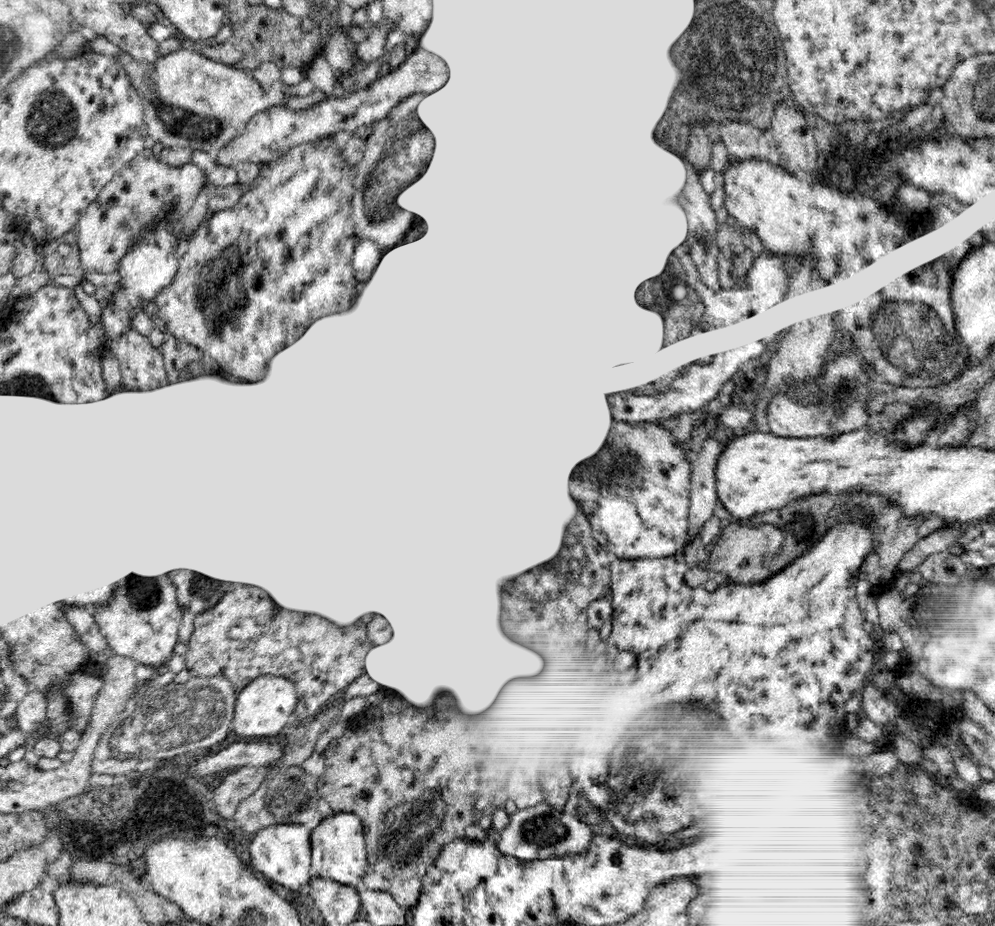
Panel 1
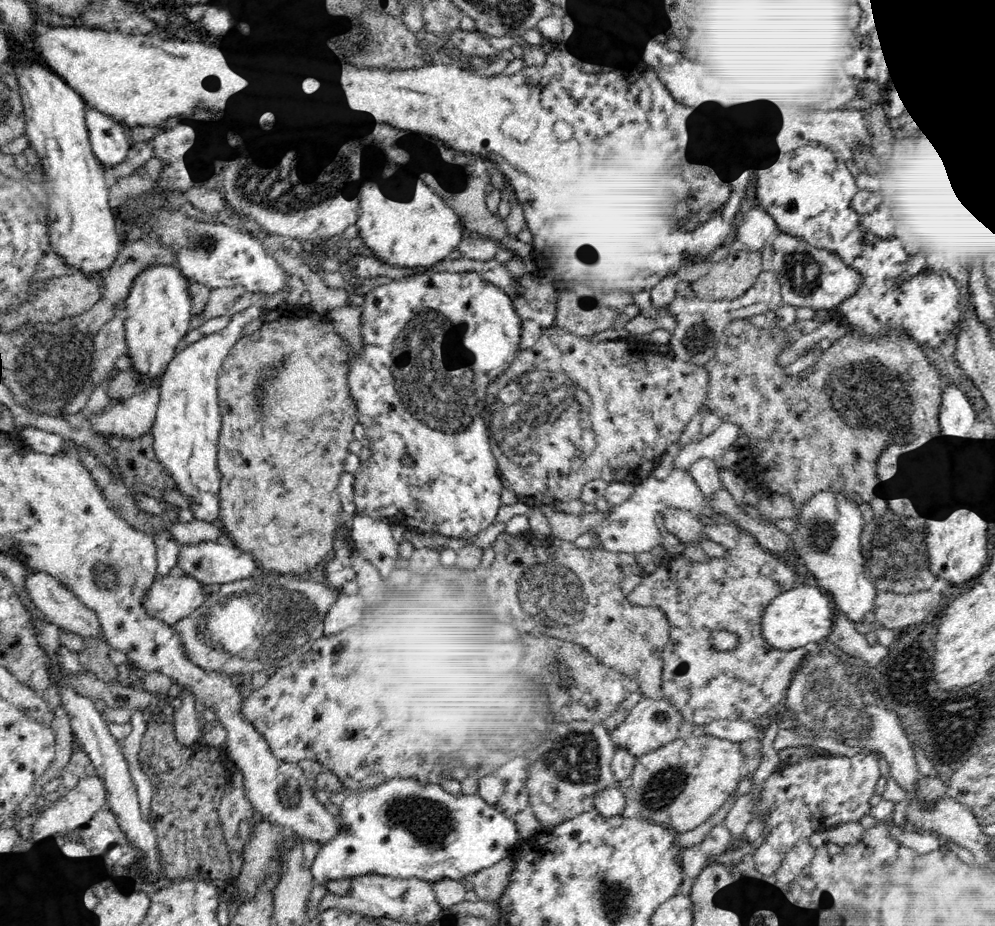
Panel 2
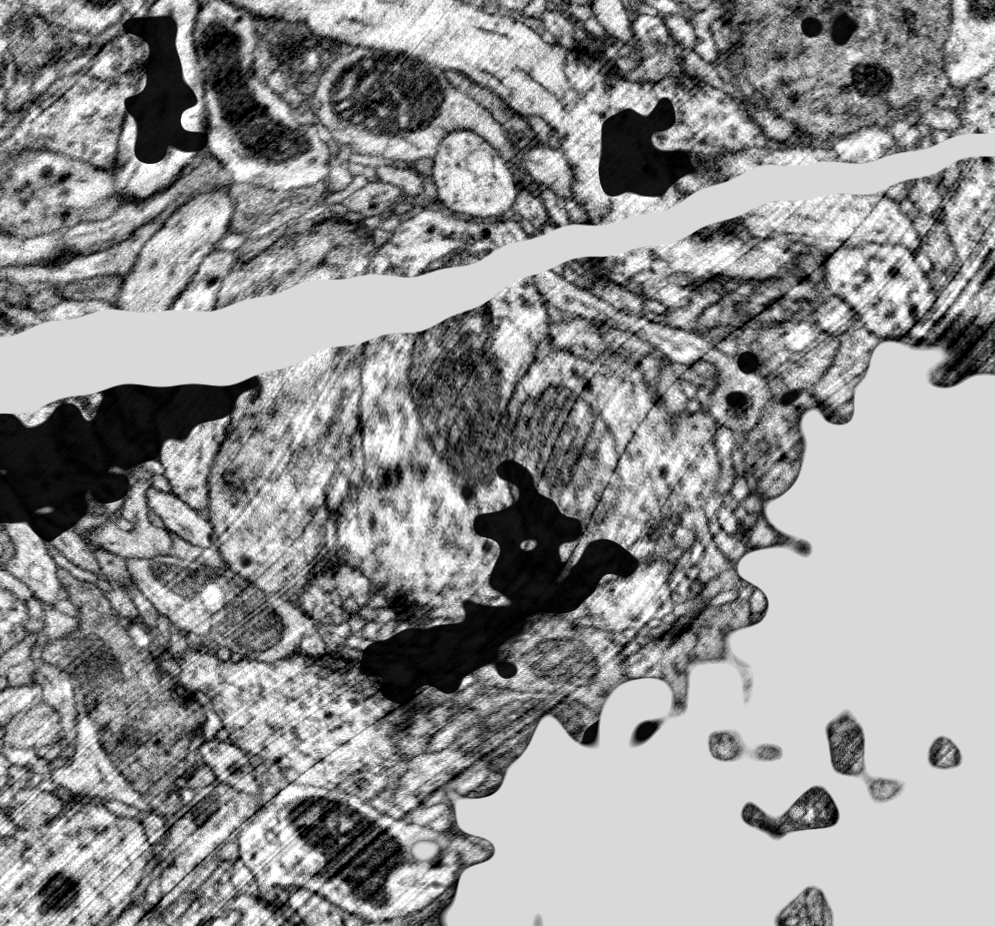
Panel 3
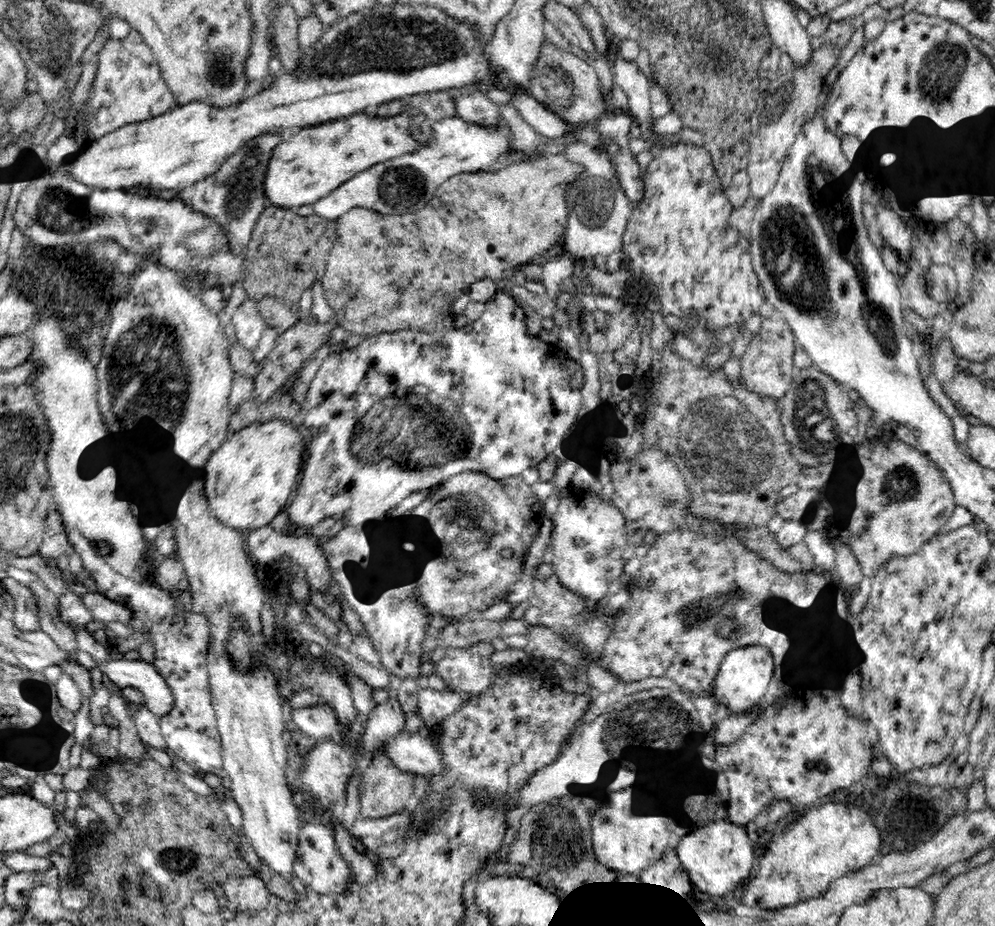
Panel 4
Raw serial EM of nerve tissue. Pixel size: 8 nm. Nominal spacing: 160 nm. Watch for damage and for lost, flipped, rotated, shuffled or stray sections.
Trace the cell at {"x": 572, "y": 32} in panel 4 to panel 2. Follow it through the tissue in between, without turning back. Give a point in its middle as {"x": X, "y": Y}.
{"x": 53, "y": 599}

